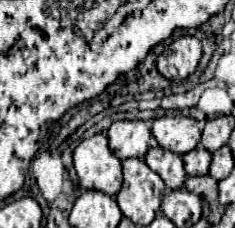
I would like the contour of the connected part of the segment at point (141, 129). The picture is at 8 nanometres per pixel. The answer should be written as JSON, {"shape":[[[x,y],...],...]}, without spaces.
{"shape":[[[114,121],[108,129],[110,149],[118,159],[144,157],[150,143],[152,133],[146,121]]]}

